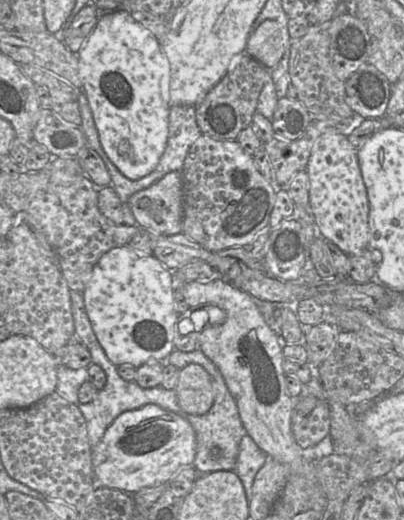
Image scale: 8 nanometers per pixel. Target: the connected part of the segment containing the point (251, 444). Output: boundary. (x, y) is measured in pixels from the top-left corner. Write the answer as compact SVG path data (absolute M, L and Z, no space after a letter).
M245 434L239 445L239 453L234 472L240 478L248 503L252 500L253 484L257 472L268 459L249 434Z

